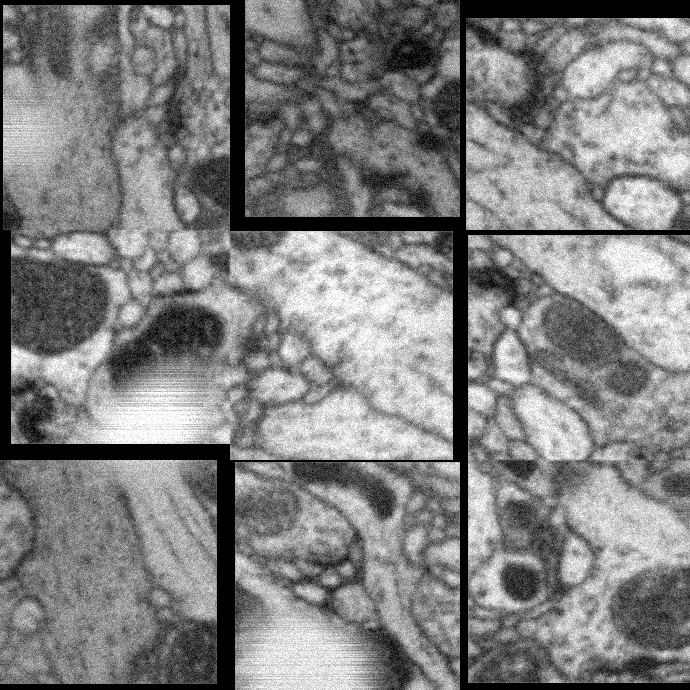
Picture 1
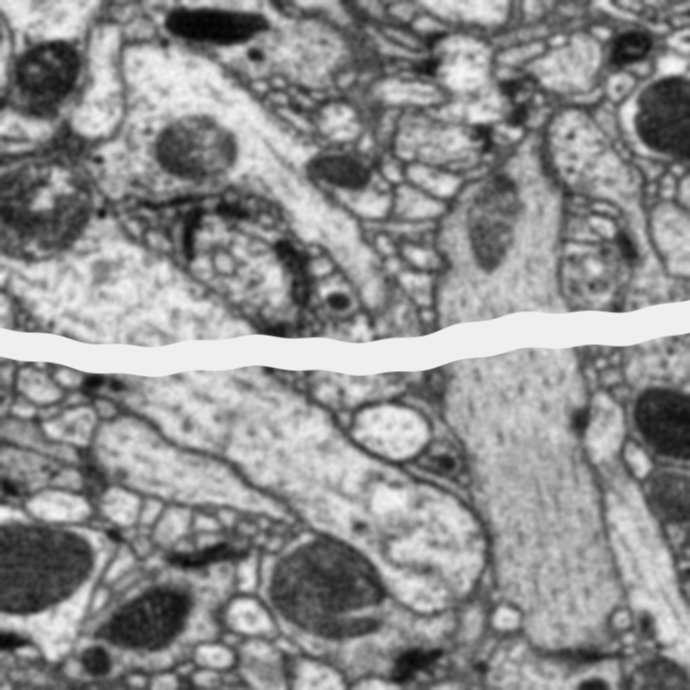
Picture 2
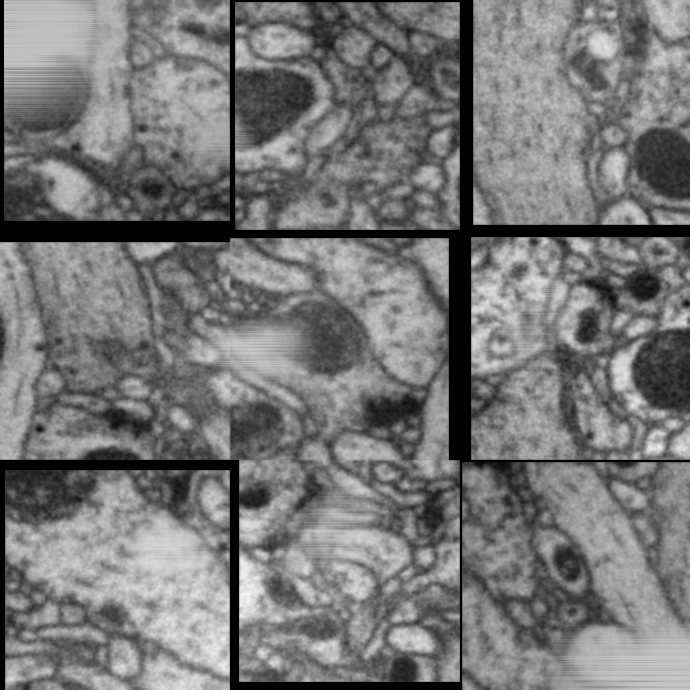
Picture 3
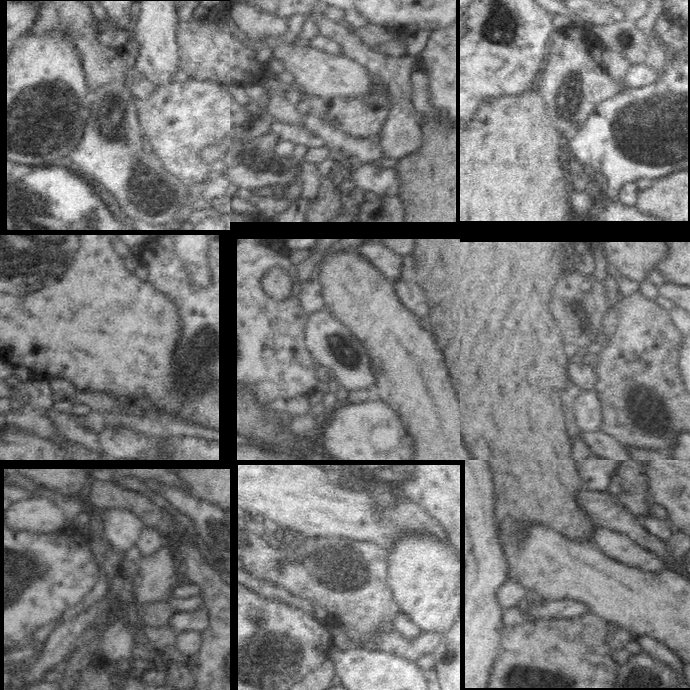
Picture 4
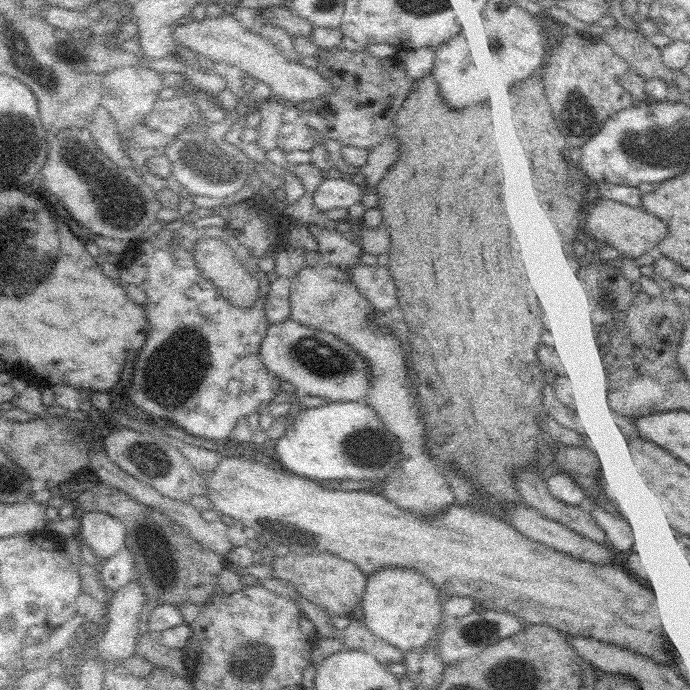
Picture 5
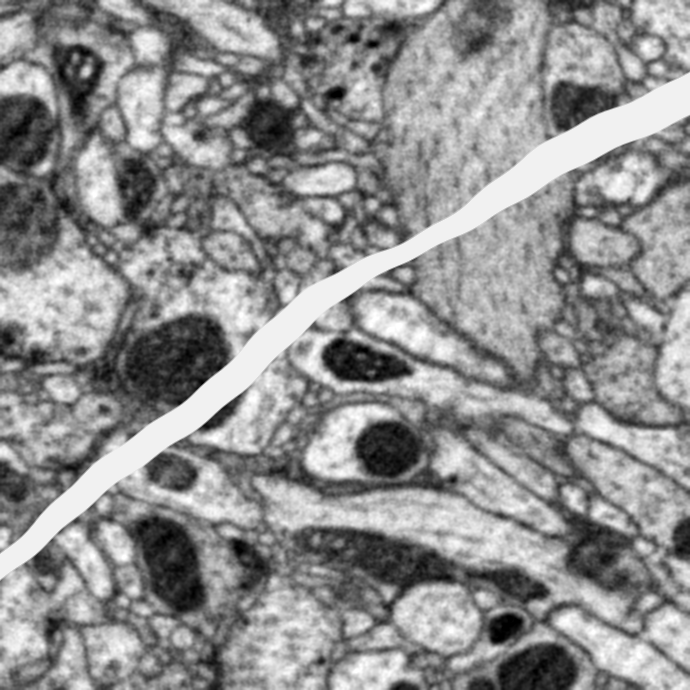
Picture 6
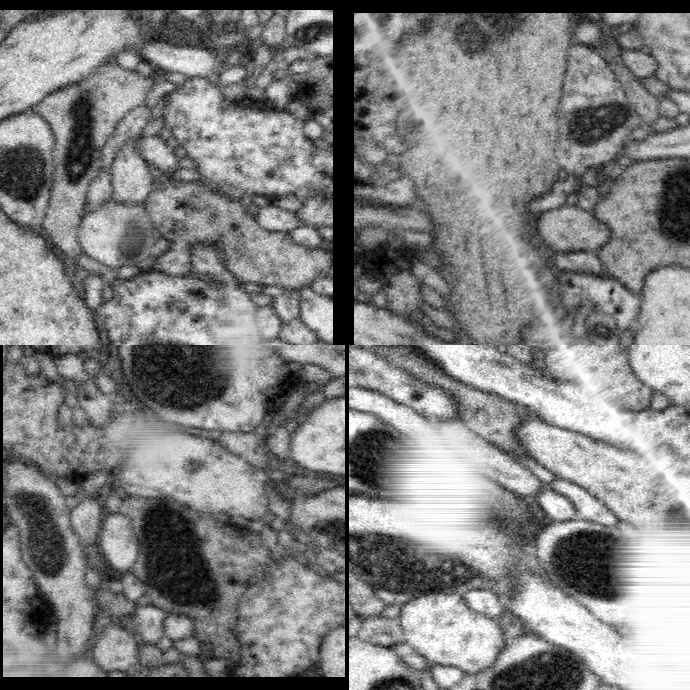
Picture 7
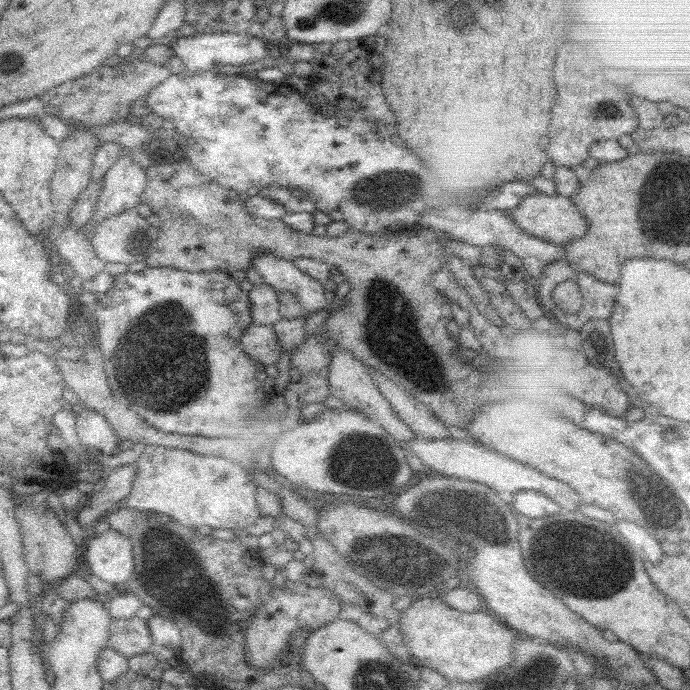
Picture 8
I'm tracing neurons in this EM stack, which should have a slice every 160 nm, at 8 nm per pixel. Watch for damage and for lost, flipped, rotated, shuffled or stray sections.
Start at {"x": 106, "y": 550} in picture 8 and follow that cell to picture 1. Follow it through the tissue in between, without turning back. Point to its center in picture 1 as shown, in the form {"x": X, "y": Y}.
{"x": 131, "y": 238}

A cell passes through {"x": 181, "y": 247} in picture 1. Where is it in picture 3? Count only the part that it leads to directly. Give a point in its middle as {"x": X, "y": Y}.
{"x": 390, "y": 85}

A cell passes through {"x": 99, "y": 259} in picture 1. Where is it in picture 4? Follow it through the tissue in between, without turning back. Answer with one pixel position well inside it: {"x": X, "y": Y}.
{"x": 36, "y": 516}

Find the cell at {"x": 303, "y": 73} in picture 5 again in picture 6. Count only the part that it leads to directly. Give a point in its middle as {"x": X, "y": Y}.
{"x": 229, "y": 26}

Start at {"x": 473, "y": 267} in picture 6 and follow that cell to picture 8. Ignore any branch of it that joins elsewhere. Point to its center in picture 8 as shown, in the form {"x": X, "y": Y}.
{"x": 469, "y": 60}

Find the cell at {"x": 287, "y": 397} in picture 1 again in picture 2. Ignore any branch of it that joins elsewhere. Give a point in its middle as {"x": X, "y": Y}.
{"x": 38, "y": 385}

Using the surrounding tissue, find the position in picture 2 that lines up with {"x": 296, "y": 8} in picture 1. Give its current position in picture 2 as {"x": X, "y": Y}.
{"x": 524, "y": 14}

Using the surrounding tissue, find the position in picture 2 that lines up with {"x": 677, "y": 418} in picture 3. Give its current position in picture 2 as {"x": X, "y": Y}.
{"x": 666, "y": 169}

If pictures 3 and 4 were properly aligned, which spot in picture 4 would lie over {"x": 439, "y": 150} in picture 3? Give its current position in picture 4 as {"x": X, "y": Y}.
{"x": 208, "y": 618}

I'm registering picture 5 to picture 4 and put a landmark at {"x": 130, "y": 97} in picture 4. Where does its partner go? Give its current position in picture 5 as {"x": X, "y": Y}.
{"x": 91, "y": 110}

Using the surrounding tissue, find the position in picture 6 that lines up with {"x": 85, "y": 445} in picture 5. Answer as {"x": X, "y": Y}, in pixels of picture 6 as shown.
{"x": 79, "y": 428}

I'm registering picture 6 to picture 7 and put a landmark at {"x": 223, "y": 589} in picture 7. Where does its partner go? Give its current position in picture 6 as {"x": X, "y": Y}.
{"x": 223, "y": 608}

